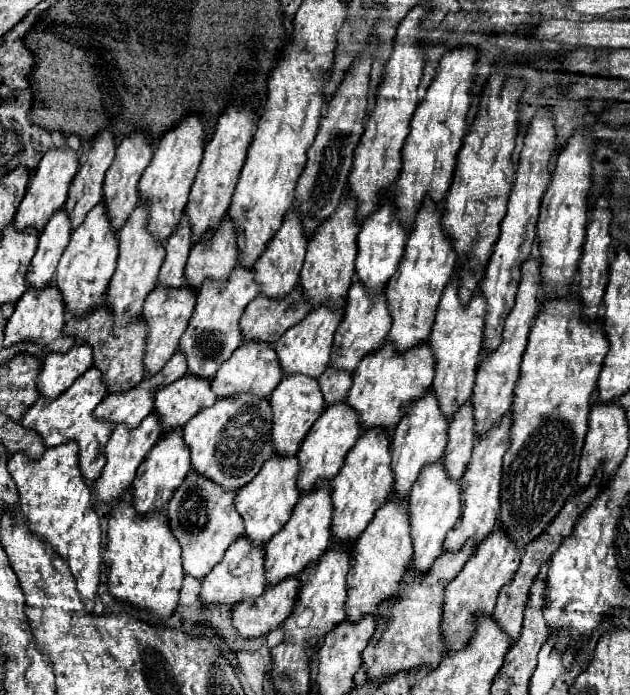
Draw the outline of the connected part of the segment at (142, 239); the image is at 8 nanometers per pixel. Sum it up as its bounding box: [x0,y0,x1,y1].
[107,202,165,326]

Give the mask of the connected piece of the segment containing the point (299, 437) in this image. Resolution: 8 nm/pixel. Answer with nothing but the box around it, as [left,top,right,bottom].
[271,374,325,456]

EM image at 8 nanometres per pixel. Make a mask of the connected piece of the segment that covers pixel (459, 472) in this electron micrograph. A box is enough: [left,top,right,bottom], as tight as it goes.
[445,402,477,478]

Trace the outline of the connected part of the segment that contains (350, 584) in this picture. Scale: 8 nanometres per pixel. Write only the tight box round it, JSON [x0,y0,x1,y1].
[347,492,413,620]

